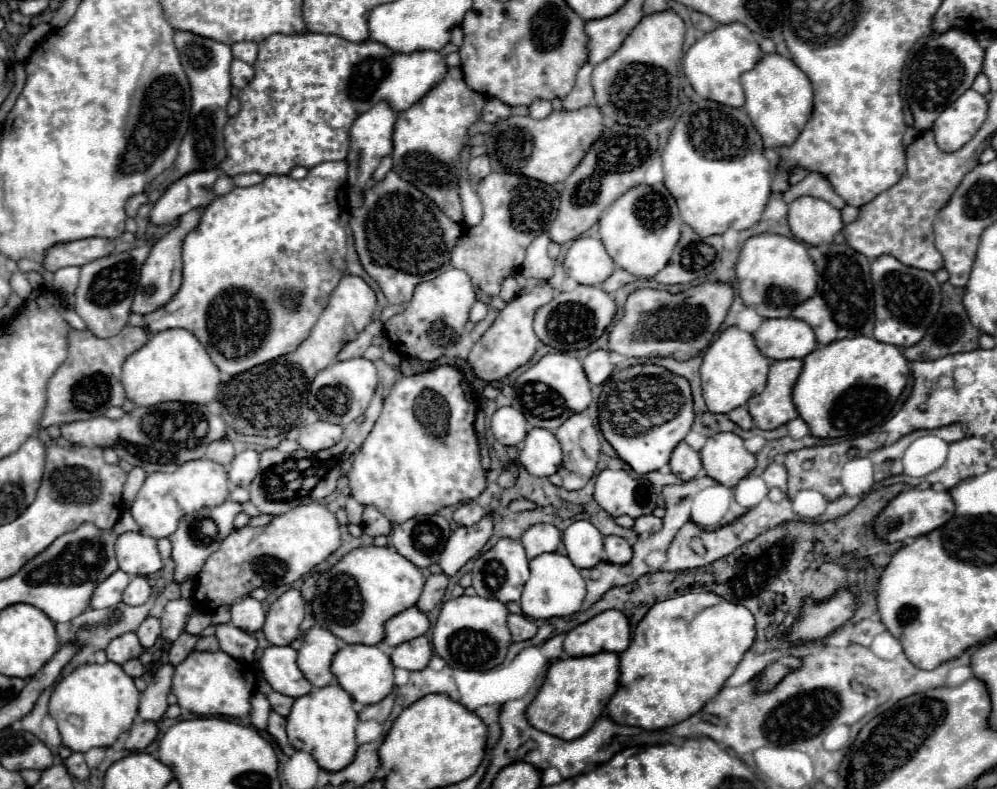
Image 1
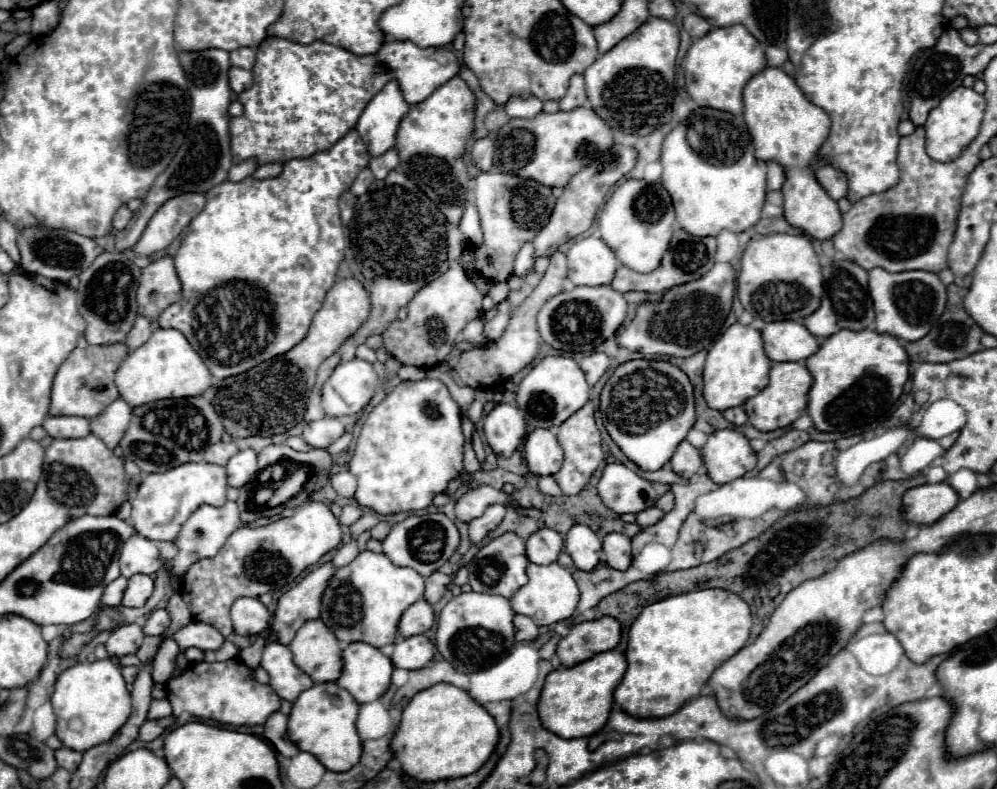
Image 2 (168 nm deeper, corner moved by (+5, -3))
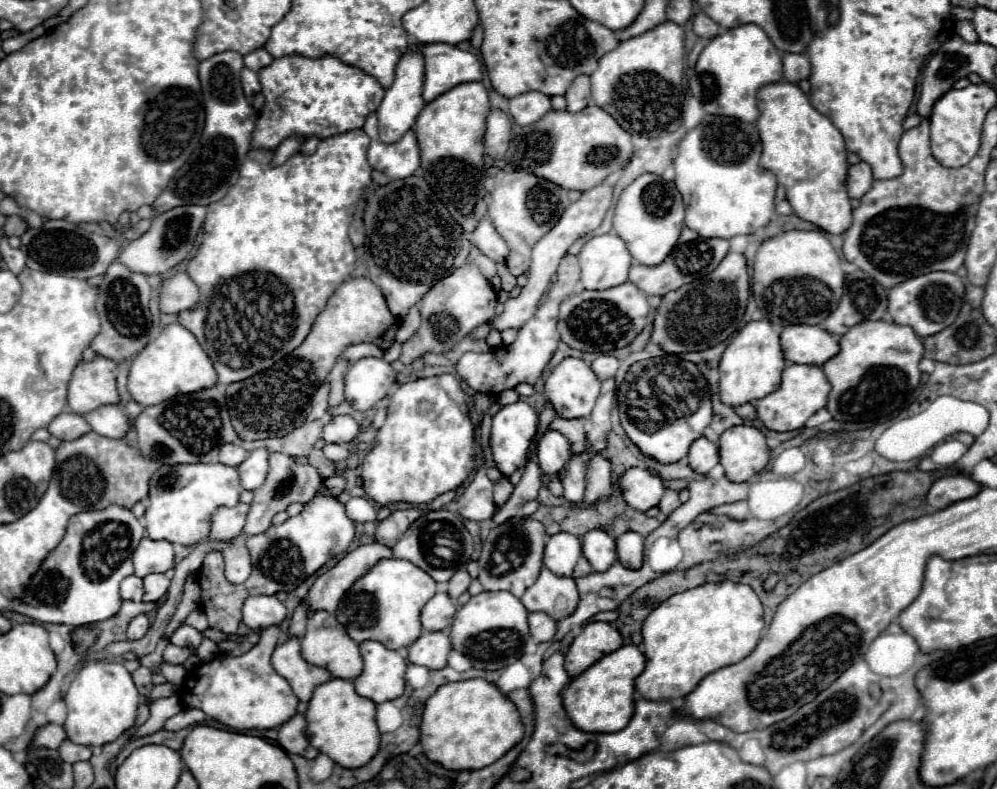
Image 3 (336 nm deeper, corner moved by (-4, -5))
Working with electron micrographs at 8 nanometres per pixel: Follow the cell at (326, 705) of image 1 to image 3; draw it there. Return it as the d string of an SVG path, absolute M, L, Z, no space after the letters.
M329 679L325 685L319 685L313 691L305 719L307 719L305 735L309 743L319 753L325 753L345 769L357 769L367 765L379 749L381 735L375 723L375 703L367 697L357 695L353 689L353 681Z

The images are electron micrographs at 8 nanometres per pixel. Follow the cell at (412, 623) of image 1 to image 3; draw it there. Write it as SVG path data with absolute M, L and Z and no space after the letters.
M437 593L421 611L421 625L425 631L443 631L451 625L455 615L455 605L447 593Z

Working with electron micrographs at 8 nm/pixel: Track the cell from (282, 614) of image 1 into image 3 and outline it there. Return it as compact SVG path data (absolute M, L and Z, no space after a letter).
M369 543L361 545L355 551L347 553L343 559L335 563L335 567L321 573L309 593L305 595L303 603L307 605L307 611L327 611L335 613L341 595L357 581L357 577L365 575L379 559L391 557L391 549L381 543Z

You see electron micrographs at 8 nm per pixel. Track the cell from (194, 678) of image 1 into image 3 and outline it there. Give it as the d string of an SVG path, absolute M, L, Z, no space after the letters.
M279 627L263 629L261 639L255 647L251 647L245 655L239 657L215 657L209 663L199 665L183 683L179 697L185 707L197 707L211 719L239 729L273 729L283 725L289 717L295 715L299 699L291 691L291 685L277 675L271 665L273 649L277 647L277 639L281 637Z

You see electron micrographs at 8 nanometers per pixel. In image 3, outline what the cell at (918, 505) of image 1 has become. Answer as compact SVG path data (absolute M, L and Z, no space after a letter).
M951 475L951 477L941 477L937 479L929 493L927 493L927 503L939 511L945 509L949 505L953 505L955 501L963 501L969 499L973 495L977 495L981 487L967 475Z

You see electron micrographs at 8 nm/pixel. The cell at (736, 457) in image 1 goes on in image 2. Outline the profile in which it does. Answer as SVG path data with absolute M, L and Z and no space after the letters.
M736 429L714 431L702 447L702 459L714 483L730 483L756 467L750 441Z

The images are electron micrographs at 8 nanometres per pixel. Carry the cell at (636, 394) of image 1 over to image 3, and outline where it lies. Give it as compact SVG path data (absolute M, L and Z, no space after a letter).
M661 355L633 363L617 389L617 403L627 437L643 455L663 465L683 459L689 445L703 435L703 429L713 417L707 381L693 363L681 361L677 355Z

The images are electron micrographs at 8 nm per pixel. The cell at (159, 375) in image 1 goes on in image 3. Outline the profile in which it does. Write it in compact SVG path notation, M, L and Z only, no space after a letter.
M171 323L161 331L161 335L155 341L151 341L141 353L133 357L127 391L137 403L147 407L147 405L159 405L161 401L167 401L181 393L195 393L201 389L209 389L215 383L217 373L213 369L213 363L197 343L193 333L189 333L179 323Z

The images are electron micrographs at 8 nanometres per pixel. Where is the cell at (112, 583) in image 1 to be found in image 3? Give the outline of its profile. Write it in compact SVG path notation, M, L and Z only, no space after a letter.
M129 575L121 581L121 599L129 601L141 601L143 597L143 581L135 575Z

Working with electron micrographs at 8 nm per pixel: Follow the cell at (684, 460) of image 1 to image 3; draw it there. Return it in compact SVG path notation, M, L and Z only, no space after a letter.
M699 437L691 449L689 449L689 467L699 473L699 475L707 475L717 463L719 463L719 455L717 455L717 445L707 441L705 437Z

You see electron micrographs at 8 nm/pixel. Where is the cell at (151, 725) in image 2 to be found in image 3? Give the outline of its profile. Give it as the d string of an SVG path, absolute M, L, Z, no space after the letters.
M185 709L185 711L173 715L171 719L167 719L165 725L163 725L163 729L167 729L167 731L179 731L179 729L197 725L201 721L205 721L205 713L201 713L201 709Z

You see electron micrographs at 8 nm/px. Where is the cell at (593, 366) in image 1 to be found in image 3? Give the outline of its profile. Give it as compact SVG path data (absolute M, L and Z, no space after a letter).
M599 355L593 363L591 363L593 373L599 377L599 381L611 379L615 377L615 371L619 369L619 359L615 359L613 355Z

